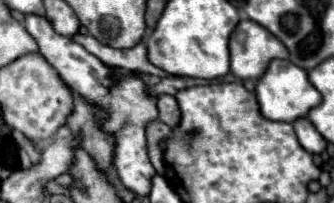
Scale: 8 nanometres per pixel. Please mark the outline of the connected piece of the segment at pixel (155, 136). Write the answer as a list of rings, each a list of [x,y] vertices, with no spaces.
[[[152,120],[146,126],[146,142],[148,142],[148,156],[152,166],[158,170],[158,174],[164,174],[164,160],[160,150],[160,140],[170,136],[170,126],[166,126],[160,120]]]

